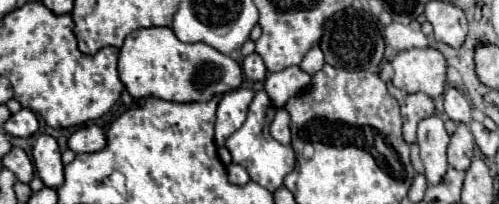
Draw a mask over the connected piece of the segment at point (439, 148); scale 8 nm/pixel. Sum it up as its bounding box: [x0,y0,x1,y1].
[417,115,450,183]

